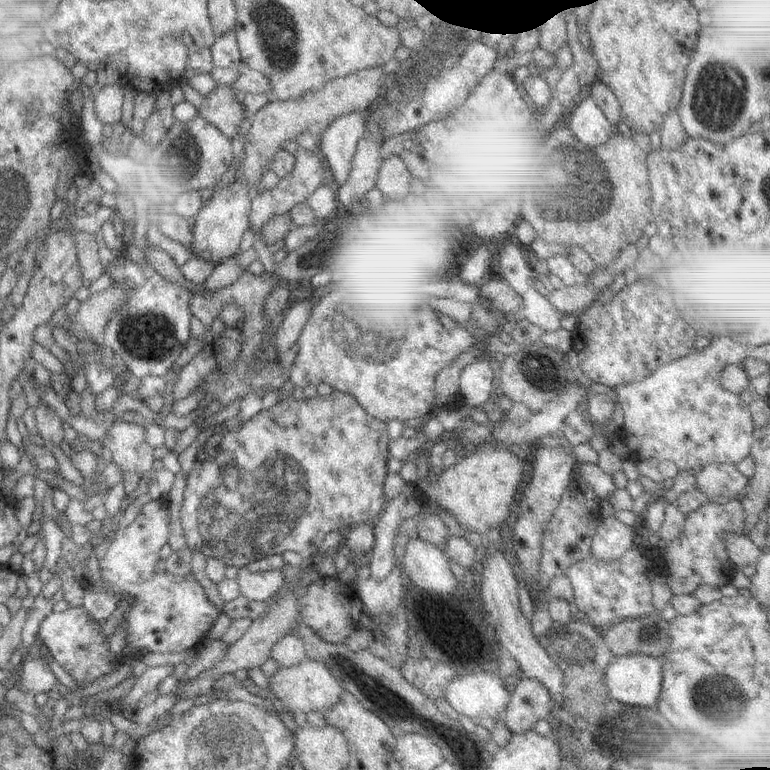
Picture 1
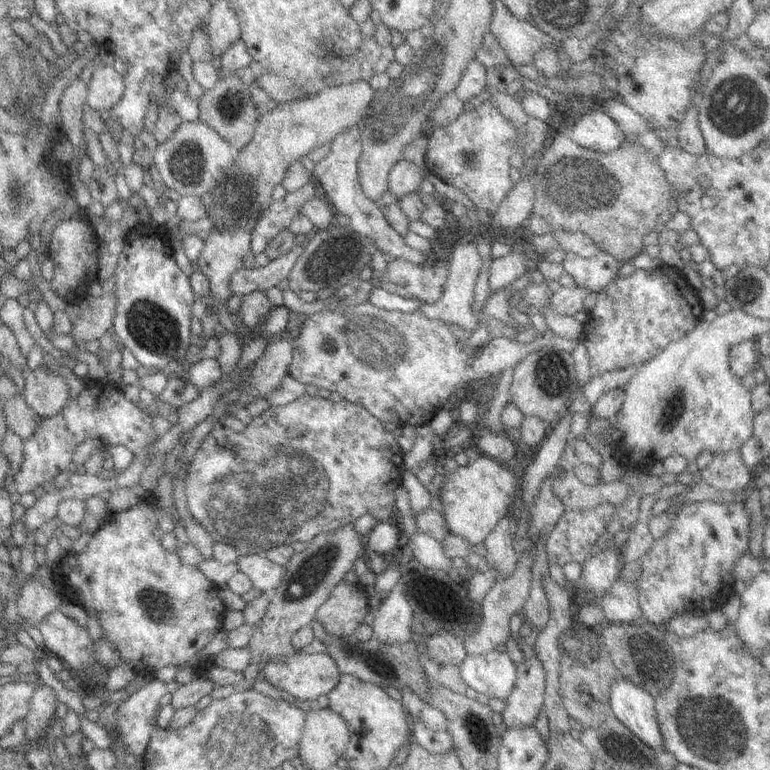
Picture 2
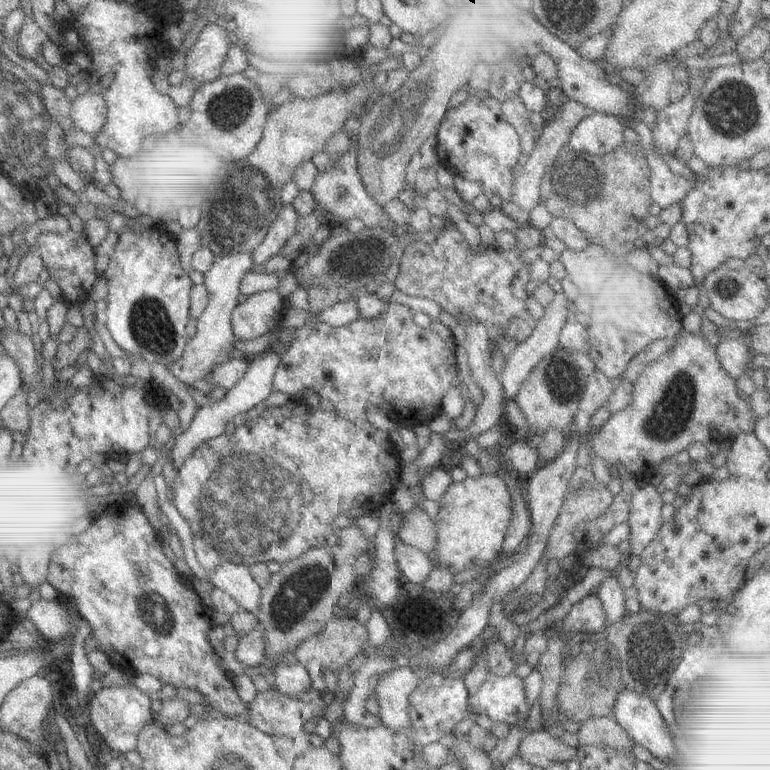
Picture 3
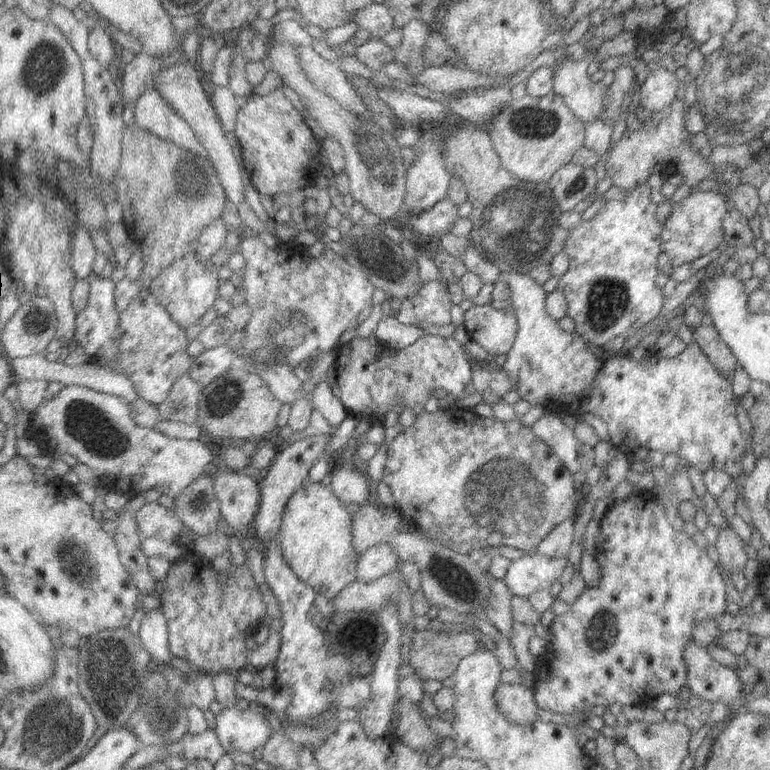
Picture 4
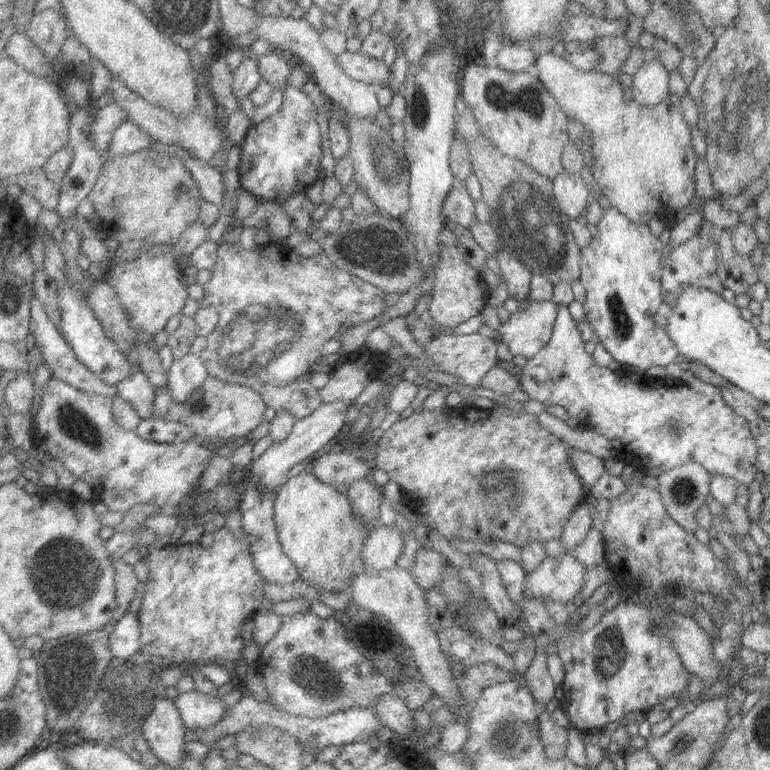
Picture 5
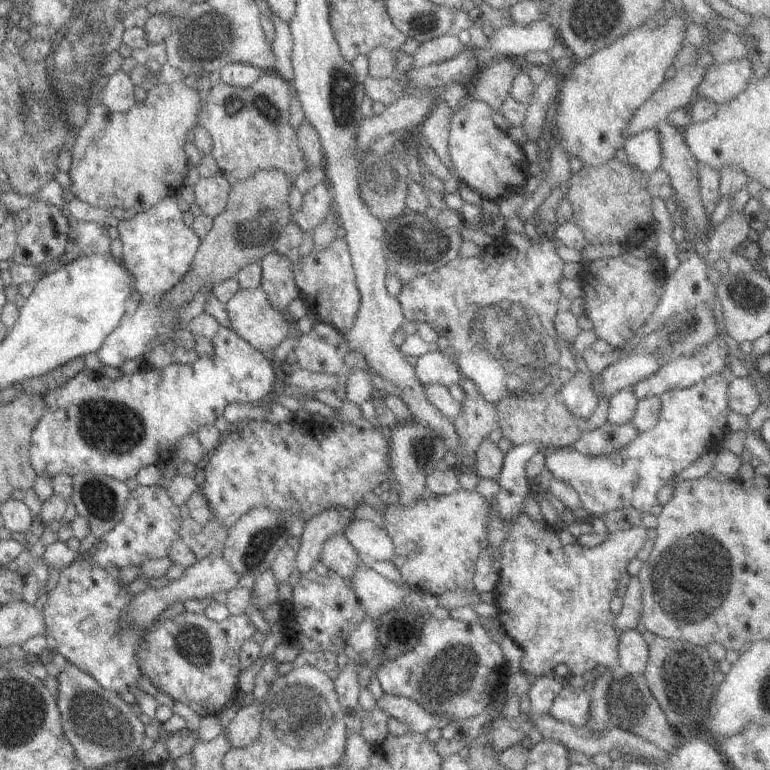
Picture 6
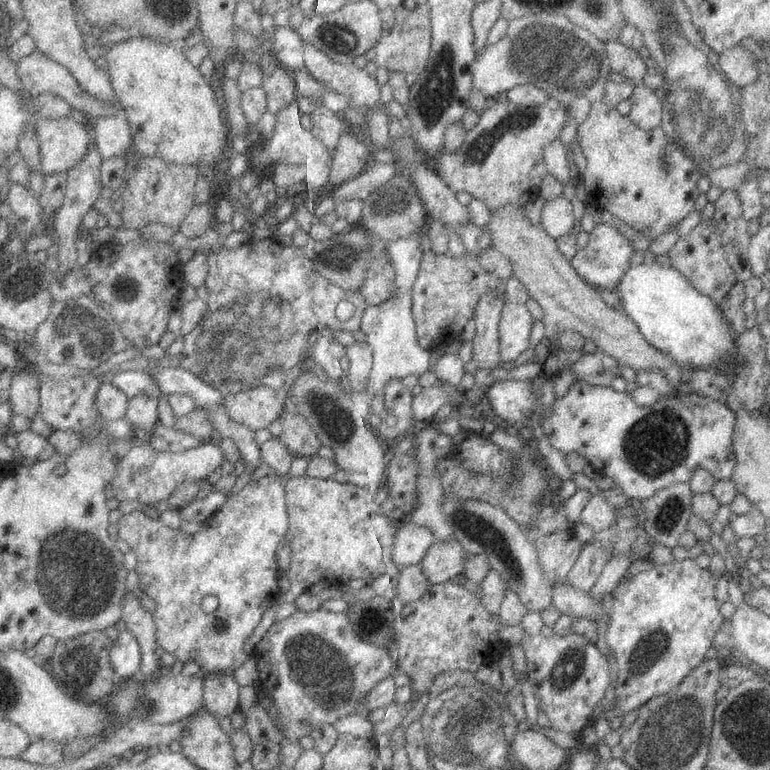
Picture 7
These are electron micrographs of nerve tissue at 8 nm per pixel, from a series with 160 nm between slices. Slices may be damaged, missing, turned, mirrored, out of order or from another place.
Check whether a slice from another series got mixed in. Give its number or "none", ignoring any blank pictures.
none

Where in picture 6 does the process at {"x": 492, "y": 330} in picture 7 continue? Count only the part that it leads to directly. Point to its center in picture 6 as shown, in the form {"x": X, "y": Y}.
{"x": 277, "y": 281}

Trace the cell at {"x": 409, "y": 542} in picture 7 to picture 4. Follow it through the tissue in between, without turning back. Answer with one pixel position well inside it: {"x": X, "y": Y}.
{"x": 380, "y": 561}

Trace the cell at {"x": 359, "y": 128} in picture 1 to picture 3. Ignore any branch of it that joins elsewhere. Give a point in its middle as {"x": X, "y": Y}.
{"x": 339, "y": 190}

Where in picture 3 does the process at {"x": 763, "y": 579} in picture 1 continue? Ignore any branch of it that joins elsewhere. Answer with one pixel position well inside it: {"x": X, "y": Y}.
{"x": 755, "y": 620}

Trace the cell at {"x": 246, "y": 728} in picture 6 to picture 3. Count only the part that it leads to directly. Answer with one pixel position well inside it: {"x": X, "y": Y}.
{"x": 271, "y": 712}

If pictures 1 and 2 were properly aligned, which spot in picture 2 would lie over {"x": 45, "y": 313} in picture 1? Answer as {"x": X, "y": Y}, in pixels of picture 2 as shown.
{"x": 62, "y": 300}

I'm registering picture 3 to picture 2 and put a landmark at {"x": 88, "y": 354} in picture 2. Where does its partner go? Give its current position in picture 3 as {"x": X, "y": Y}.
{"x": 88, "y": 358}

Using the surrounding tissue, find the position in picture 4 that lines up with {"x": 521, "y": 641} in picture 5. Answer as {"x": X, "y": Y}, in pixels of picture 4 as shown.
{"x": 497, "y": 620}

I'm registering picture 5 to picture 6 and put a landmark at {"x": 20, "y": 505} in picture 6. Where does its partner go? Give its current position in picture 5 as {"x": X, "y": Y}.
{"x": 760, "y": 498}

